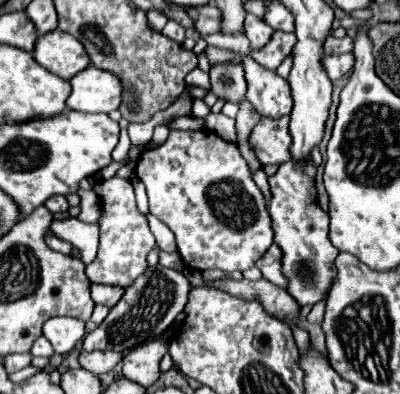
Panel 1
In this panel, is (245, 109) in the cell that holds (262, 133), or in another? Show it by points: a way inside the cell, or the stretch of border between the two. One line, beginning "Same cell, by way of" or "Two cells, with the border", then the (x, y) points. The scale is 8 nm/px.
Two cells, with the border (259, 118), (259, 121), (249, 134), (248, 145), (261, 163), (261, 166)

